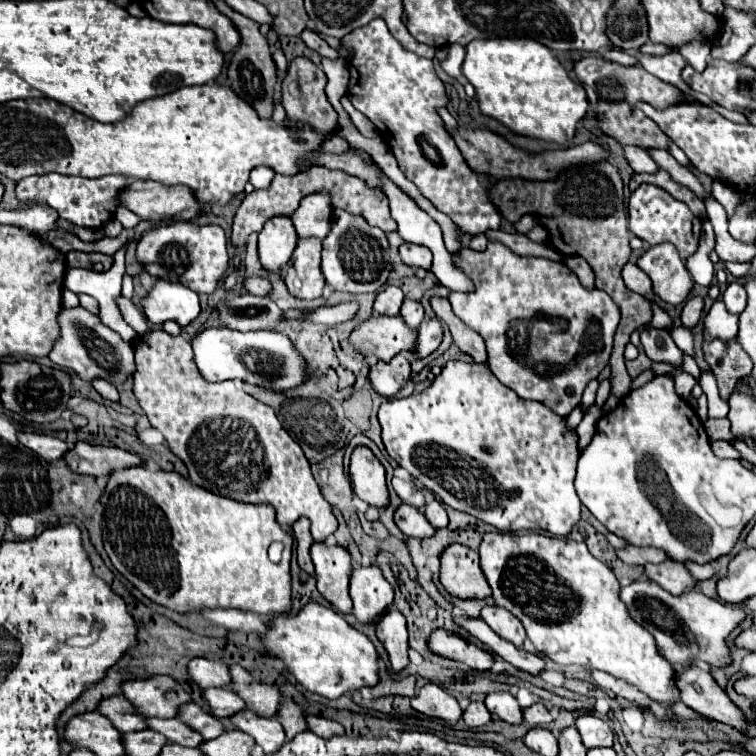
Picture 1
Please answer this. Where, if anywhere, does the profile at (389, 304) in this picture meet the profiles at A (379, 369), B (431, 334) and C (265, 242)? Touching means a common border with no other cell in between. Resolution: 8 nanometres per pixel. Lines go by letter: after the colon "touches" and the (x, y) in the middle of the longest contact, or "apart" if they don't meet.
A: apart
B: apart
C: apart

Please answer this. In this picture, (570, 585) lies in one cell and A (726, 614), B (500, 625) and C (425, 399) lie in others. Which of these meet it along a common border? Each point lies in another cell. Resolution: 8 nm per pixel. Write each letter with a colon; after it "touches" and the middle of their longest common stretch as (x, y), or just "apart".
A: touches (647, 630)
B: touches (514, 616)
C: touches (548, 534)

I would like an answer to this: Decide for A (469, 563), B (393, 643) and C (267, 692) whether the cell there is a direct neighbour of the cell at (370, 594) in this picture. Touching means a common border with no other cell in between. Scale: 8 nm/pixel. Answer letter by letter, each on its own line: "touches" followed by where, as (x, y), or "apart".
A: apart
B: touches (382, 613)
C: apart

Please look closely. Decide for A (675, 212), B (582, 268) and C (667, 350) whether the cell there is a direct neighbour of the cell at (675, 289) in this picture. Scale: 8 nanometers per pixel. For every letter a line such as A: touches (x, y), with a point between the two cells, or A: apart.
A: touches (673, 245)
B: apart
C: apart

